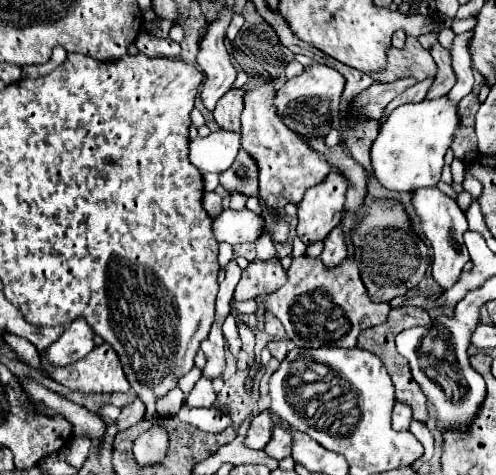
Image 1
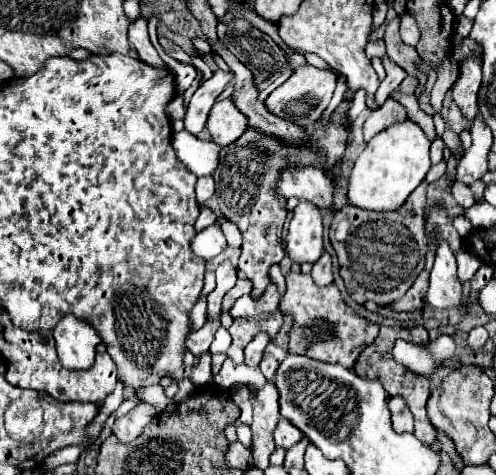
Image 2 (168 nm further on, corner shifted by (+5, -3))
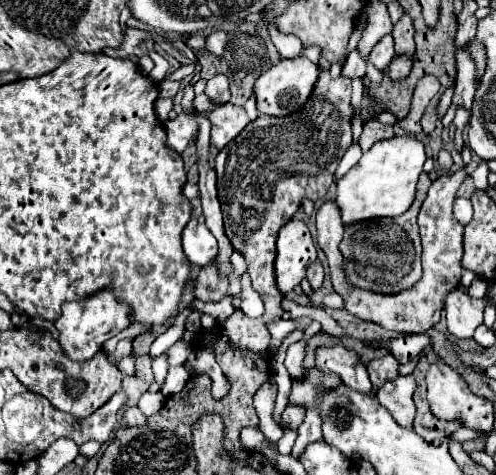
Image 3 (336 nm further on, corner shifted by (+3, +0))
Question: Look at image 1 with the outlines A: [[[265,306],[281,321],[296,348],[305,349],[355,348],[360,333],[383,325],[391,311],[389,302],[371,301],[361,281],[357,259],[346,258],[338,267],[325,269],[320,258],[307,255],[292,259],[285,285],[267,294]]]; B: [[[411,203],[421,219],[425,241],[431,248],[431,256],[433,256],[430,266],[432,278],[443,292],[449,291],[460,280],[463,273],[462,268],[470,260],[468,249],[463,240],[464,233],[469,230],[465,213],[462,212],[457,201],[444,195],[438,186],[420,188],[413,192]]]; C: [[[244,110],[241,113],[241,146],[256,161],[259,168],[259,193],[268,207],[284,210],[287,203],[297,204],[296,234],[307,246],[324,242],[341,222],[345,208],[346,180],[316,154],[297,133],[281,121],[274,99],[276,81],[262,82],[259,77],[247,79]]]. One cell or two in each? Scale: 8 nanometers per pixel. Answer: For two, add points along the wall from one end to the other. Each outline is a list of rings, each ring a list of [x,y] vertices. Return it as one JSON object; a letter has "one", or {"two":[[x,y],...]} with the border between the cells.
{"A":"one","B":"one","C":{"two":[[331,168],[327,177],[321,183],[310,187],[296,203]]}}

